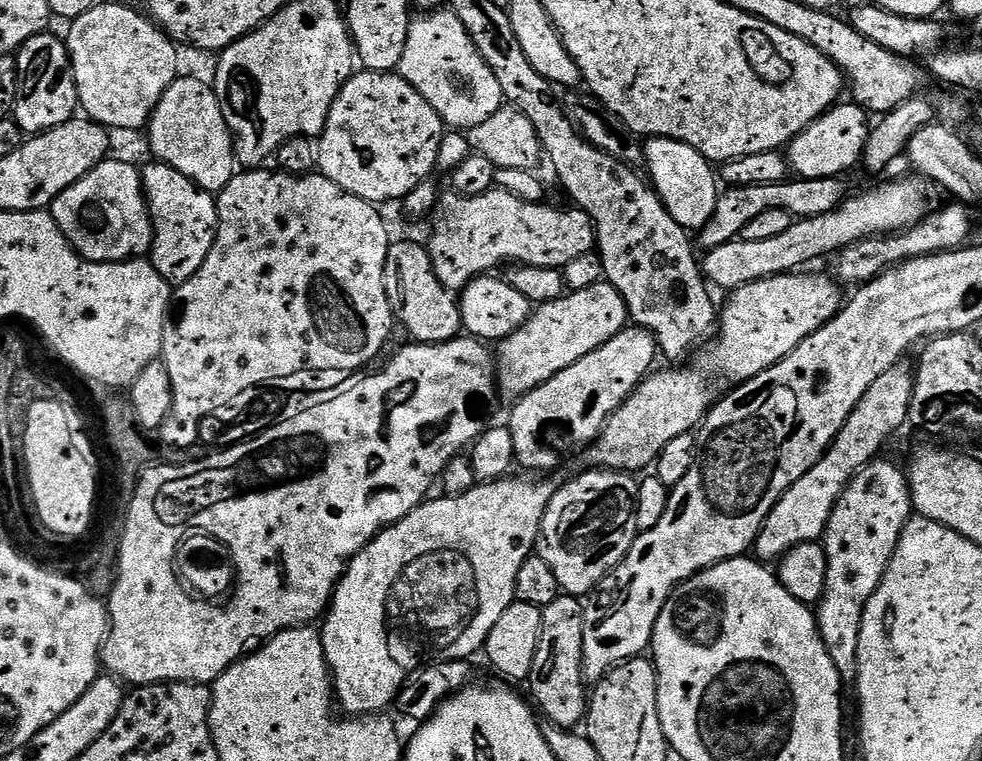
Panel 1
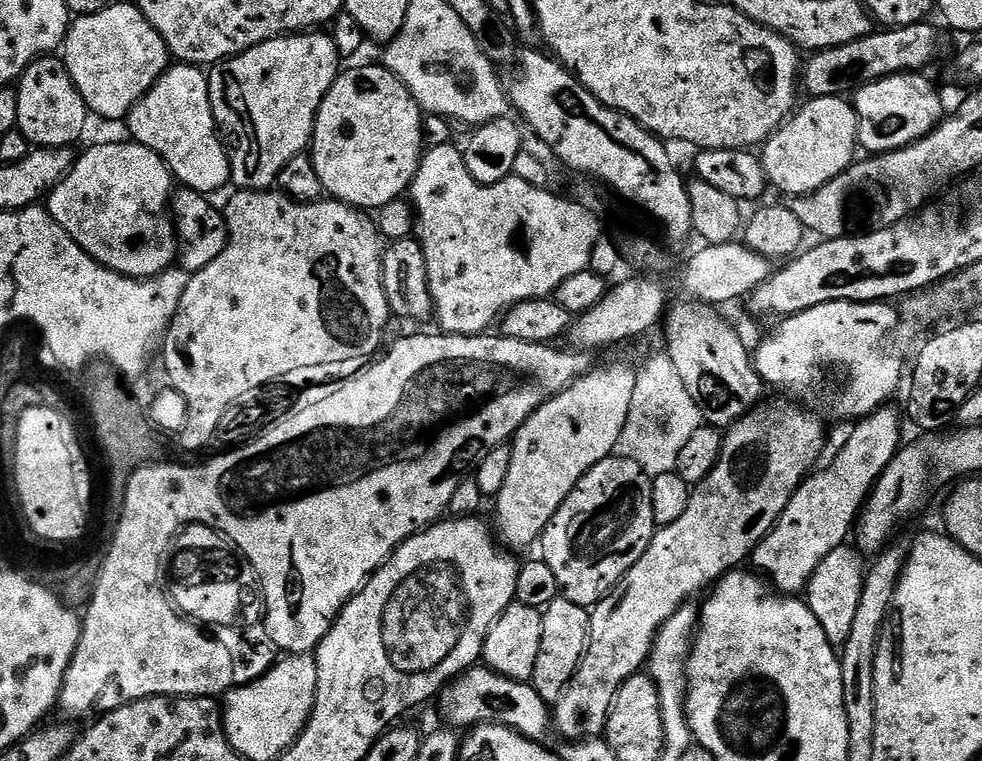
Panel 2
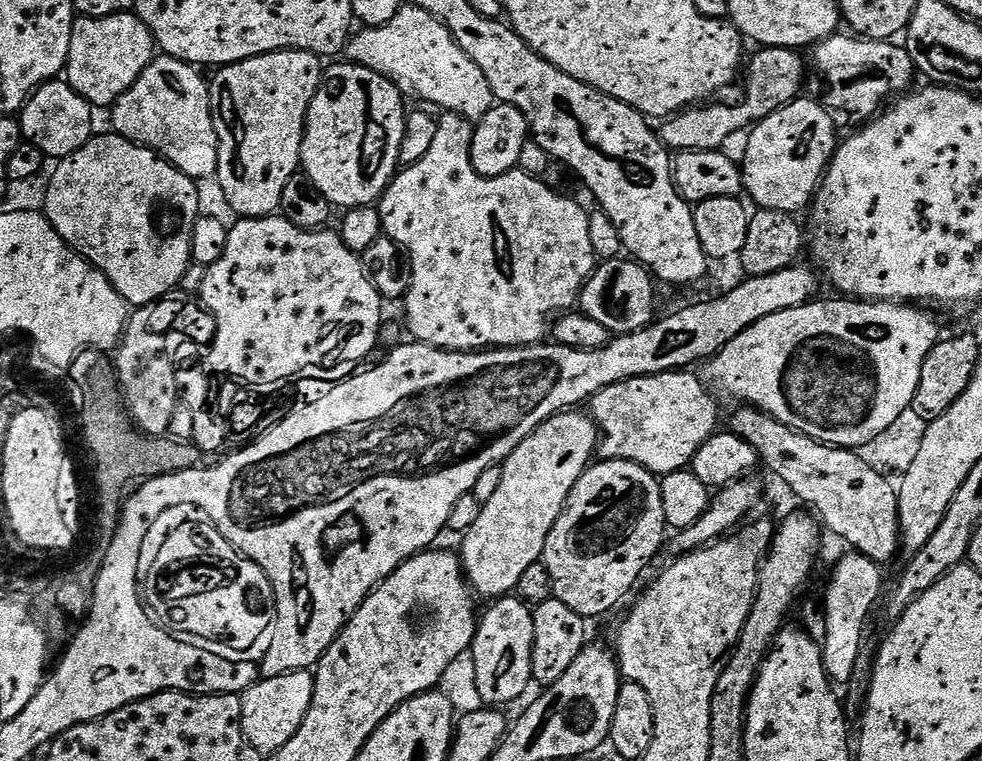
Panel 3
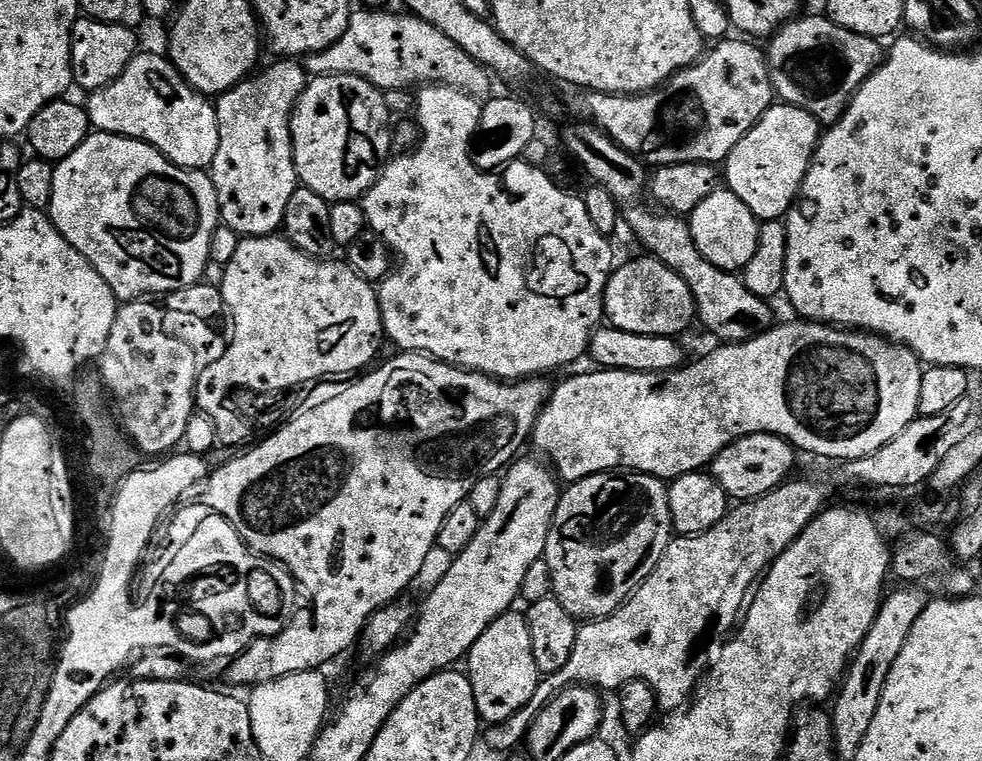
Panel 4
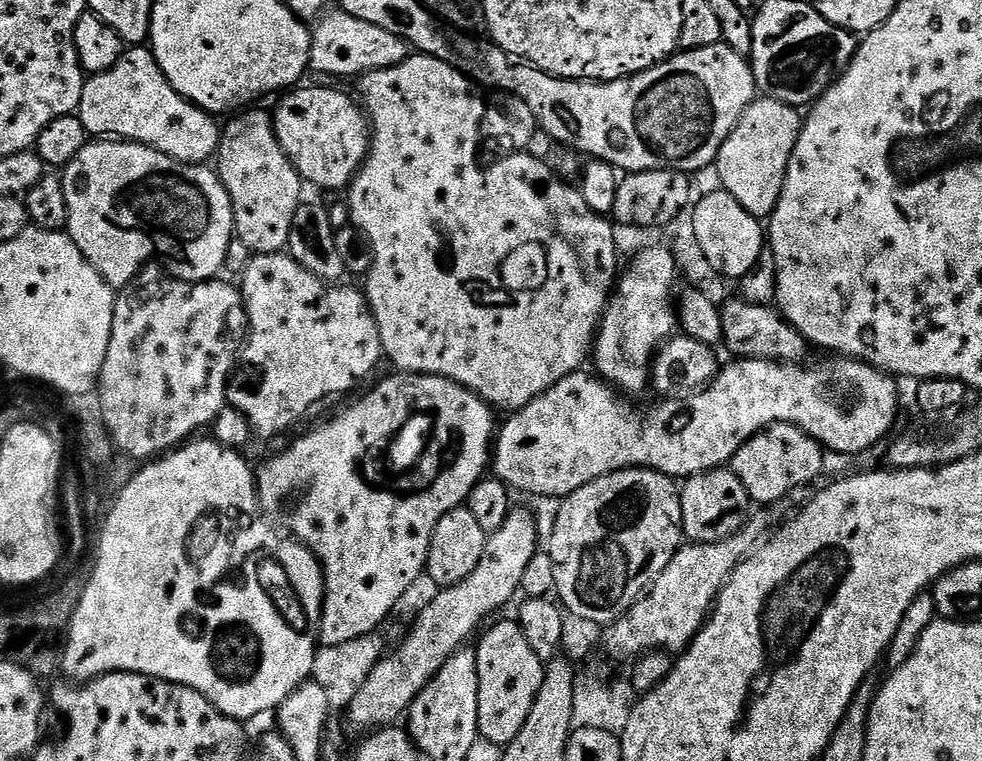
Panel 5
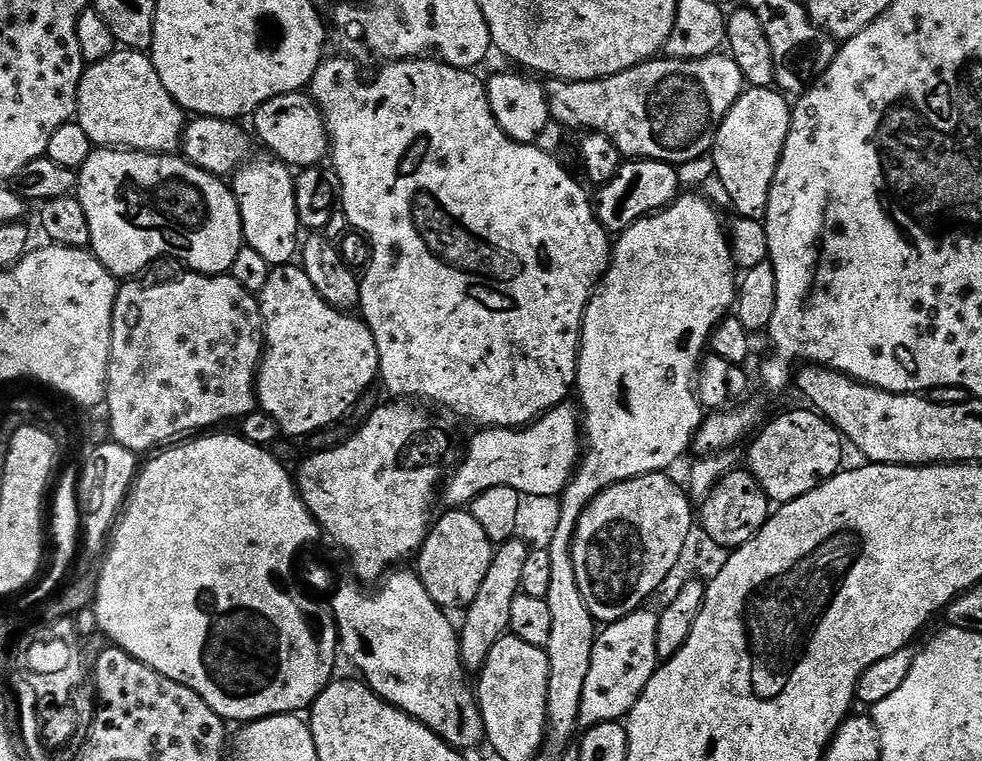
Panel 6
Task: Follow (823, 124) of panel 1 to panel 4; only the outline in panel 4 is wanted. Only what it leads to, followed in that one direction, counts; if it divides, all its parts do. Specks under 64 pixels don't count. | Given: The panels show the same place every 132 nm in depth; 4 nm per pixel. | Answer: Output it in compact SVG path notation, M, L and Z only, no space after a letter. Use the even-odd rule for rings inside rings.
M773 103L724 161L722 176L727 191L742 198L761 222L787 217L800 194L821 135L822 125L815 116L793 104Z

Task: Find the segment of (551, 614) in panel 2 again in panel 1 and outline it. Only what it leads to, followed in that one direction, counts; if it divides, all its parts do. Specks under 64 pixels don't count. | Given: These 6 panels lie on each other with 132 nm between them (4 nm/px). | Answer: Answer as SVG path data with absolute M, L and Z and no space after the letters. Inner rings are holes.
M562 594L550 602L550 606L542 609L544 617L542 618L542 630L540 631L540 641L538 650L534 654L534 666L532 672L528 675L527 687L532 687L531 699L536 699L535 707L541 713L545 712L549 716L551 723L557 728L566 728L576 730L585 723L588 714L588 705L590 703L590 692L586 685L584 674L584 655L582 654L582 638L584 637L584 604L575 596Z

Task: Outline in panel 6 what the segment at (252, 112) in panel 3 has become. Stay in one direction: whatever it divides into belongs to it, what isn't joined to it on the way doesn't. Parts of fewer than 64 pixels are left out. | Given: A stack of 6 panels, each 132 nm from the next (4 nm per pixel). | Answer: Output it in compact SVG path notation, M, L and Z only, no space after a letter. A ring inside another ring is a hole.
M275 158L267 159L249 159L244 167L235 173L230 187L232 193L236 195L236 201L238 202L238 210L240 211L242 226L244 227L245 245L258 250L258 254L262 254L262 258L266 258L266 262L270 266L288 266L297 259L298 240L296 244L296 235L302 232L298 210L296 209L296 181L294 179L293 169L285 164L283 160Z

